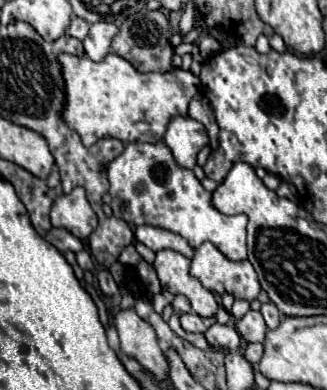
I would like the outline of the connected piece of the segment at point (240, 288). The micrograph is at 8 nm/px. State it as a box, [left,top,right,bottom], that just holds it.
[190,241,260,301]

